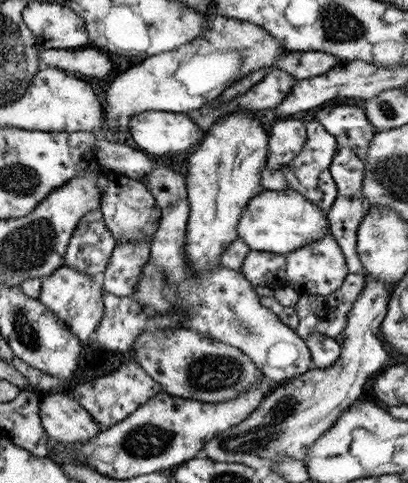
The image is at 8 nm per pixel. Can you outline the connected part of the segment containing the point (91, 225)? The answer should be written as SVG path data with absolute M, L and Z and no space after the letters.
M99 209L82 215L64 251L64 265L99 279L114 249L112 234L104 226Z

